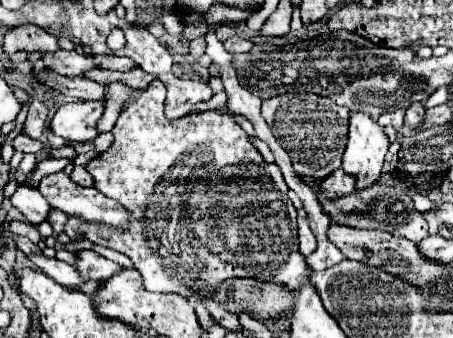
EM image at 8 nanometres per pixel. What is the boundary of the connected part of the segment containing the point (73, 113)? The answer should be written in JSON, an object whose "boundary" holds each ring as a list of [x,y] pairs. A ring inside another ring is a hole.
{"boundary":[[[71,101],[57,109],[51,131],[69,141],[91,141],[97,137],[95,123],[103,113],[103,101]]]}

